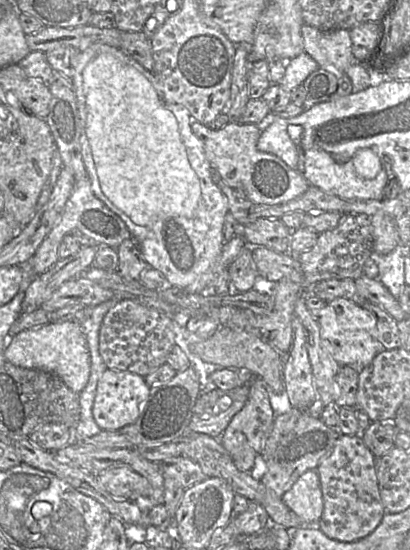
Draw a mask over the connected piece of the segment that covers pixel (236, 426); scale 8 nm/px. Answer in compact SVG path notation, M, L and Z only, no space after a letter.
M255 376L249 387L246 404L233 416L220 437L216 437L230 454L241 445L249 445L256 454L261 453L272 429L275 411L266 384Z

